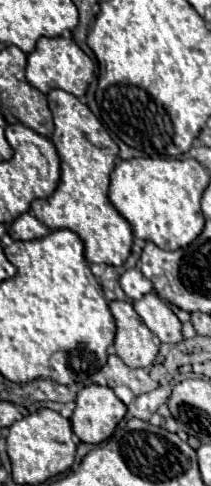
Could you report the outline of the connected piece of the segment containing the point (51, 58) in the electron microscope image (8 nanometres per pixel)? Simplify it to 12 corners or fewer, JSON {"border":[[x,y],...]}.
{"border":[[40,37],[26,79],[82,97],[94,63],[70,37]]}

